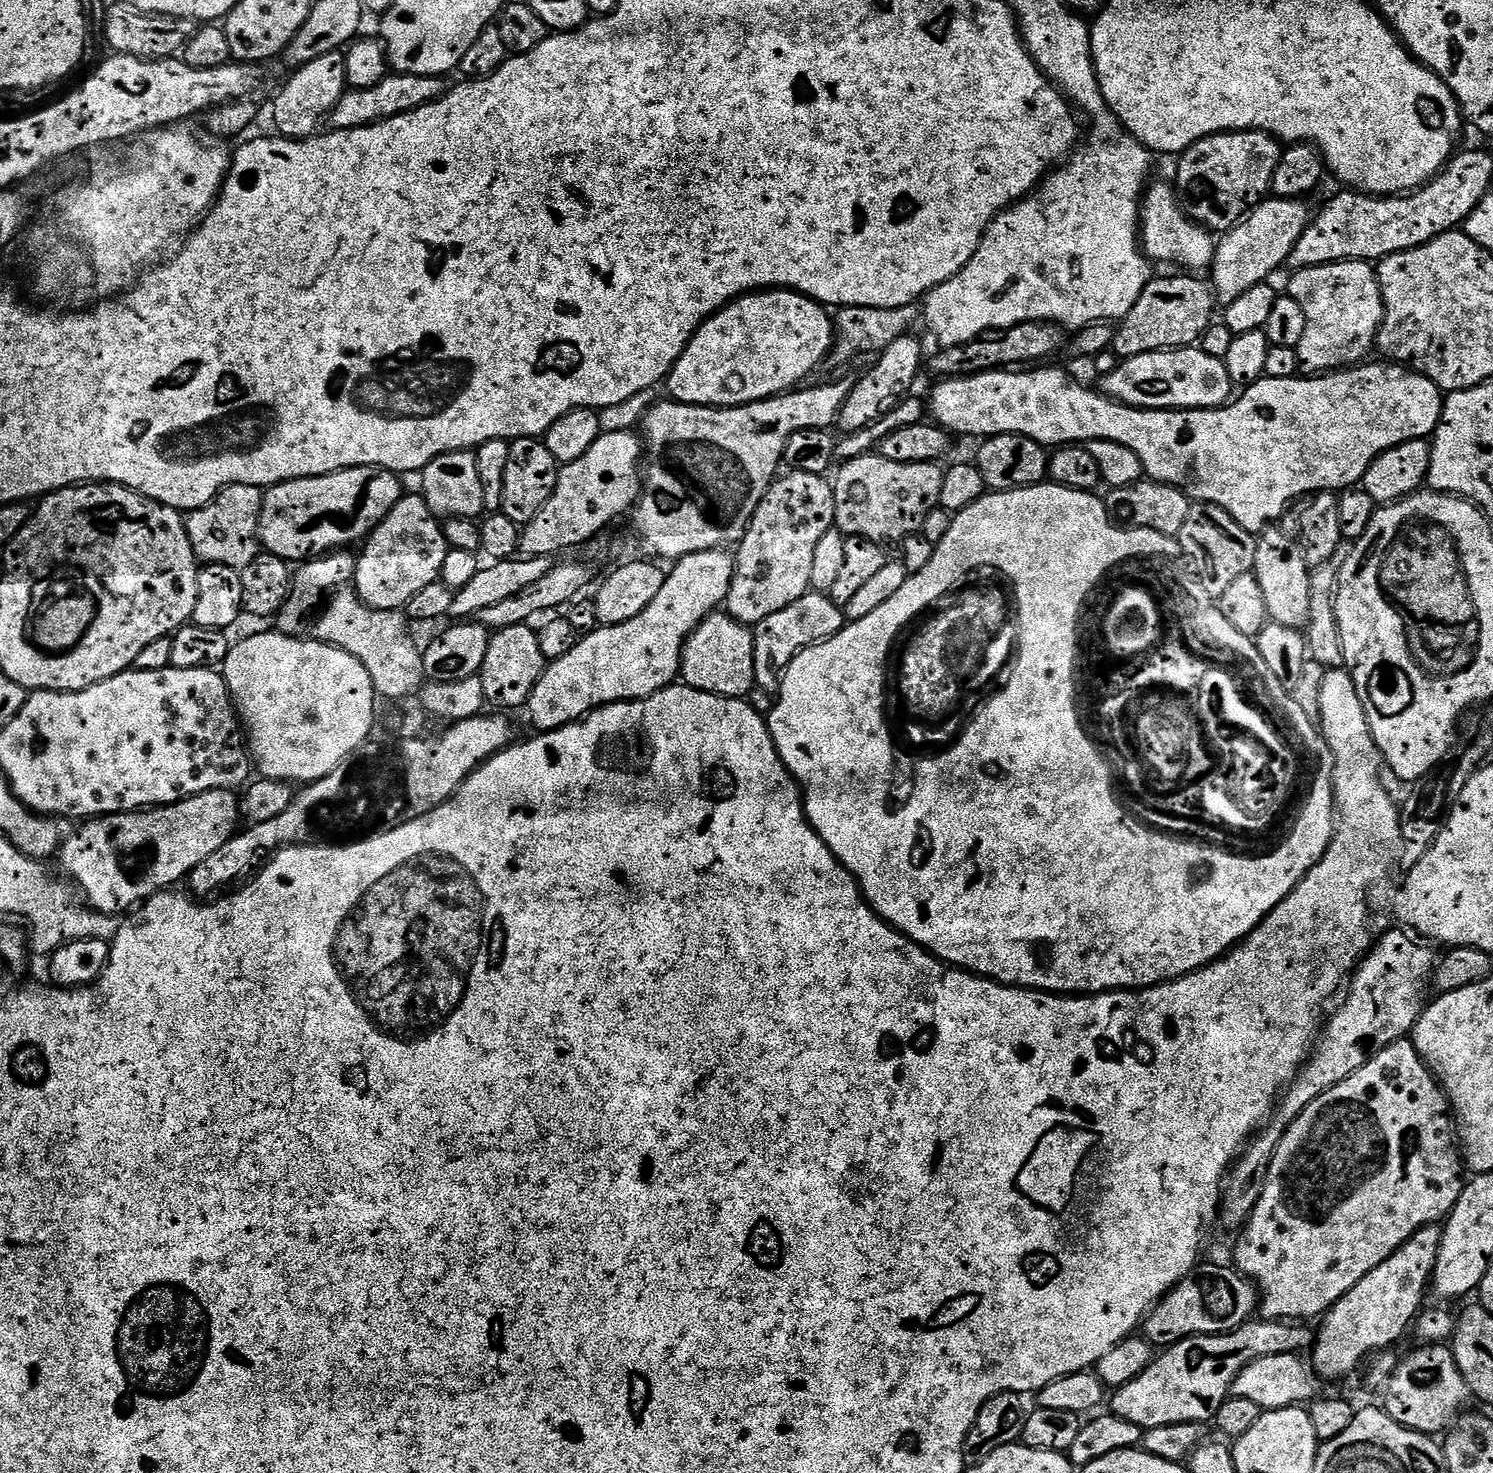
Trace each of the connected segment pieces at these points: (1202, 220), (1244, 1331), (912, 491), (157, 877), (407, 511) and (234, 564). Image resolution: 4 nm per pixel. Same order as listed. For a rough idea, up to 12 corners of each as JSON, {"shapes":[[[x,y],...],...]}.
{"shapes":[[[1219,132],[1179,157],[1189,220],[1223,234],[1269,195],[1281,141]],[[1253,1318],[1163,1349],[1111,1411],[1142,1430],[1215,1421],[1250,1362],[1311,1349]],[[879,454],[834,479],[845,537],[904,540],[937,507],[939,463]],[[226,788],[92,818],[58,853],[119,917],[241,827]],[[423,495],[363,541],[354,590],[383,612],[440,579],[449,552]],[[231,484],[187,513],[197,561],[258,555],[261,489]]]}

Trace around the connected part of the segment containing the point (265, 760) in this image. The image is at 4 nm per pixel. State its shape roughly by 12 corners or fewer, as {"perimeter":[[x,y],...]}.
{"perimeter":[[278,630],[222,675],[257,773],[311,784],[372,736],[346,650]]}

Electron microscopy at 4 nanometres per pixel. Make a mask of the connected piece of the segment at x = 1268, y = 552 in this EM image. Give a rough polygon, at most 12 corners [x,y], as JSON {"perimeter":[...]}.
{"perimeter":[[1284,532],[1256,542],[1271,623],[1307,629],[1310,561]]}

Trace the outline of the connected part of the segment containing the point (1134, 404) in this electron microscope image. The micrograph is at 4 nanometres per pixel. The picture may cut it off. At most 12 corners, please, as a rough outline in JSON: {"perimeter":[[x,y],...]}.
{"perimeter":[[1200,346],[1121,359],[1099,391],[1131,408],[1223,408],[1224,361]]}

